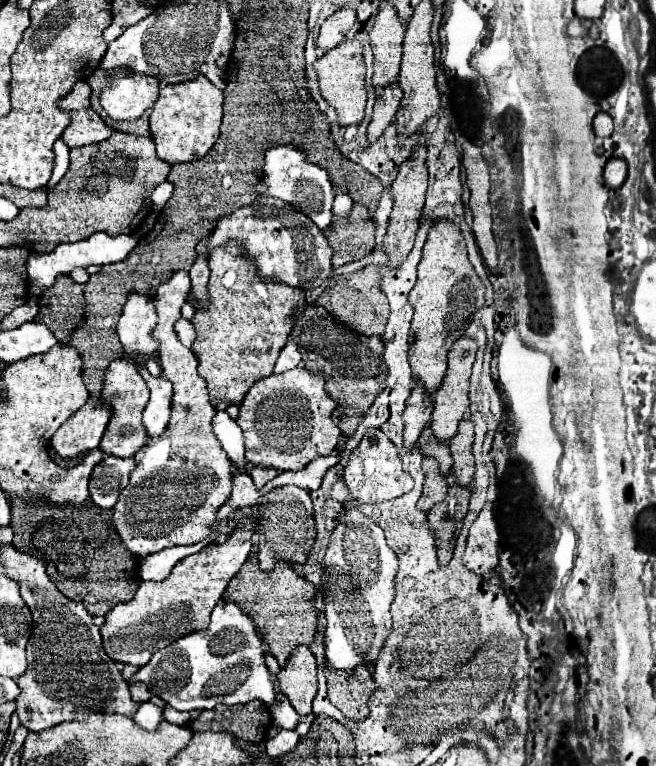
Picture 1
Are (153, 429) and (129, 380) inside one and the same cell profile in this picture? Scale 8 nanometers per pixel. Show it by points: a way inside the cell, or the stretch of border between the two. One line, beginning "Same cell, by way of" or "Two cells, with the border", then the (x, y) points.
Two cells, with the border (137, 363), (138, 373), (142, 376), (149, 389), (149, 401), (145, 406), (142, 417), (144, 427), (149, 436)

